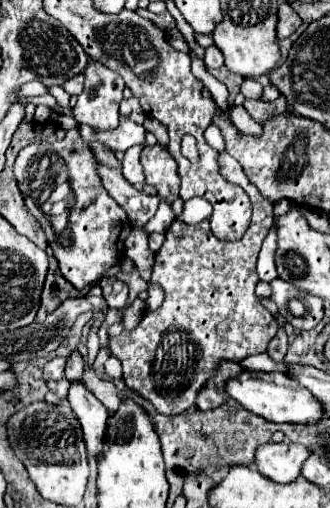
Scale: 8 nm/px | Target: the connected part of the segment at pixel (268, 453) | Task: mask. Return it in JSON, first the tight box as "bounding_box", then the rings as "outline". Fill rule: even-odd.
{"bounding_box":[254,443,312,483],"outline":[[[266,443],[260,445],[254,465],[262,475],[270,477],[276,483],[290,483],[300,475],[302,465],[310,455],[312,451],[304,445]]]}

